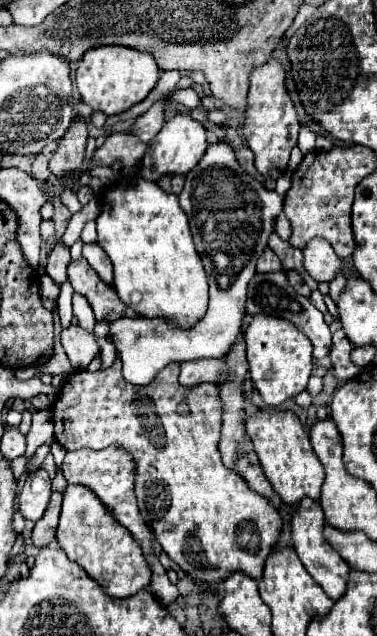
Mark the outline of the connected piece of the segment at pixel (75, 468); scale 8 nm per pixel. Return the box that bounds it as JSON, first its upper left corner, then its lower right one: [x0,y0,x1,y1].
[61,446,179,606]

